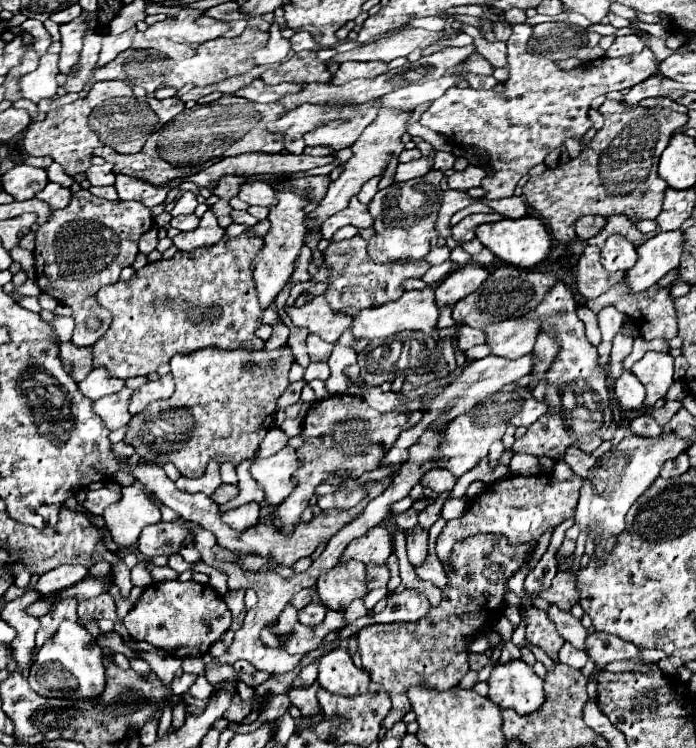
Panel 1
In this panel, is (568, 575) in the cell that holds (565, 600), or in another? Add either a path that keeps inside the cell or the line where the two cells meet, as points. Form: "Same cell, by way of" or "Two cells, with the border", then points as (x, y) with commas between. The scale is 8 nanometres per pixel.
Same cell, by way of (566, 588)

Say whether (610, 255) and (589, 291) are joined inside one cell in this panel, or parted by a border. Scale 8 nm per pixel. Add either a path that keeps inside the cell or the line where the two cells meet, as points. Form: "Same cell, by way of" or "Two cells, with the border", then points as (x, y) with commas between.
Two cells, with the border (601, 248), (600, 260), (603, 264), (603, 267), (610, 272), (622, 271), (625, 273)

